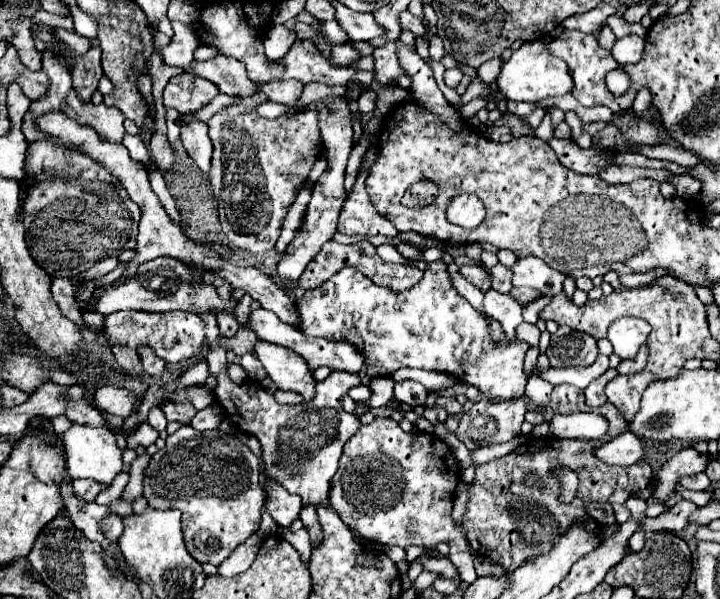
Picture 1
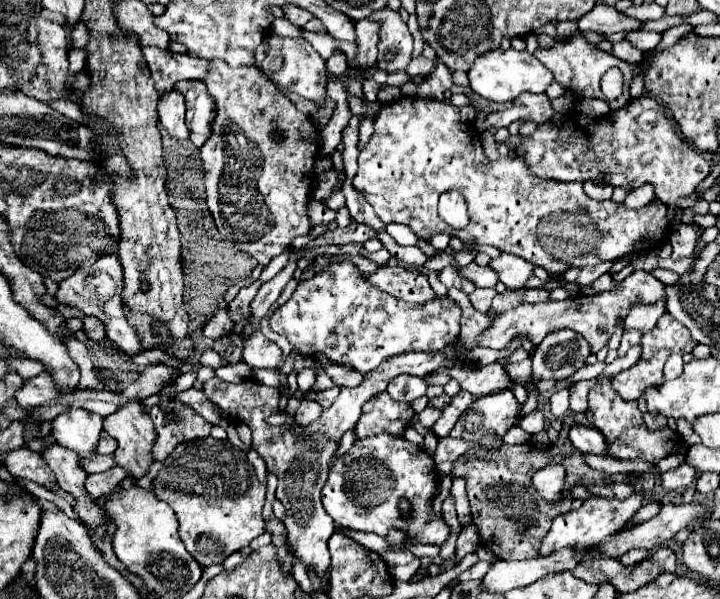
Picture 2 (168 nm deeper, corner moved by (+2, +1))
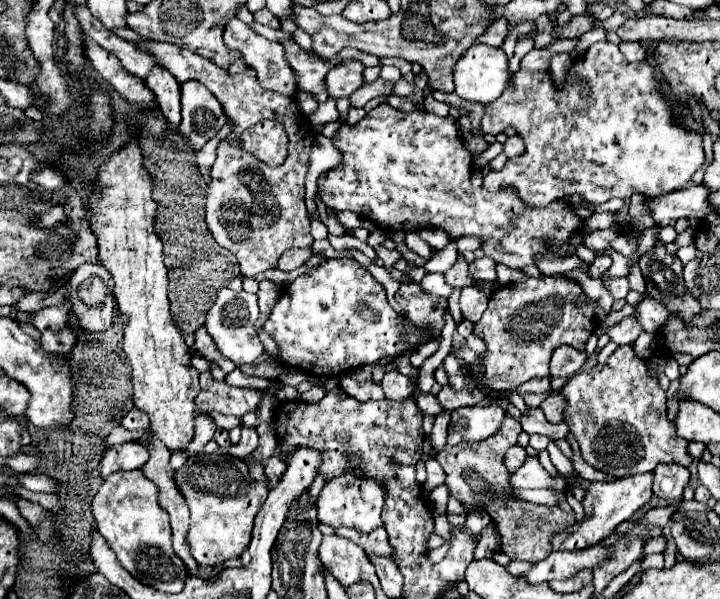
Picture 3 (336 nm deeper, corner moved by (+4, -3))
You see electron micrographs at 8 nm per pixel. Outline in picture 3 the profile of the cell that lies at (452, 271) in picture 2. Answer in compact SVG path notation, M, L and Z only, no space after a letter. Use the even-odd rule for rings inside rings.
M426 274L420 282L422 290L426 294L436 294L436 296L442 296L442 298L448 298L452 288L448 284L444 284L444 276L442 274Z

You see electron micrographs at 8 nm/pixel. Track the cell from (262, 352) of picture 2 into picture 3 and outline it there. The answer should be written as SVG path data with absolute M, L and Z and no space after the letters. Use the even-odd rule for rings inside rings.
M220 288L216 294L214 304L210 306L208 314L206 314L206 330L212 336L216 348L220 350L220 354L228 360L232 360L236 366L242 364L252 364L256 358L262 356L264 346L260 342L260 338L256 336L252 324L258 316L258 298L256 294L248 294L248 292L232 292L228 288Z

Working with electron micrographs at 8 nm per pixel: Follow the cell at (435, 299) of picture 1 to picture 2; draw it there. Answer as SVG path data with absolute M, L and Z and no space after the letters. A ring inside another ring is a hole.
M336 262L326 272L316 274L310 280L302 280L290 300L270 316L270 328L276 334L286 336L290 344L304 356L324 352L332 362L346 364L360 374L366 374L396 354L444 350L460 336L460 316L462 310L450 296L436 296L424 304L392 300L392 296L388 296L386 292L366 284L366 280L358 276L358 270L352 262Z

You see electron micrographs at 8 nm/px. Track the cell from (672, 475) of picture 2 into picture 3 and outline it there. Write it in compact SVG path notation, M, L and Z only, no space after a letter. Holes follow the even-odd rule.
M660 464L654 470L654 494L664 500L680 500L682 490L690 480L690 472L680 464Z

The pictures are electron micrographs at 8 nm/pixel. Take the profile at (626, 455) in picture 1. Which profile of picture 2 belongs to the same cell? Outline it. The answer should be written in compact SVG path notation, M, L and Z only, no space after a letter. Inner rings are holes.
M576 424L570 430L570 442L584 454L596 454L596 456L608 456L608 440L606 436L586 424Z

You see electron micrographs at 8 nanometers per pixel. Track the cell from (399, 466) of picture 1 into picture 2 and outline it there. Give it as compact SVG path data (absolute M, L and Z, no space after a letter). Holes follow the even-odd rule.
M382 432L356 440L352 448L334 462L330 480L322 488L322 504L338 526L380 536L388 536L390 530L400 530L408 534L408 544L442 546L450 536L450 526L444 522L442 512L434 510L438 486L434 458L424 448L402 436ZM402 498L412 504L410 516L404 516L398 508Z

